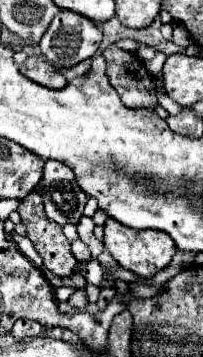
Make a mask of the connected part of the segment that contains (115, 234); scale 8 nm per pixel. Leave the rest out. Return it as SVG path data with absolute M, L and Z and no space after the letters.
M108 218L104 224L102 242L120 266L132 270L134 274L138 274L142 278L152 278L156 272L160 272L164 266L168 266L172 256L176 254L174 240L168 234L162 234L158 230L130 230L130 228L122 226L120 222L114 222L112 218Z

